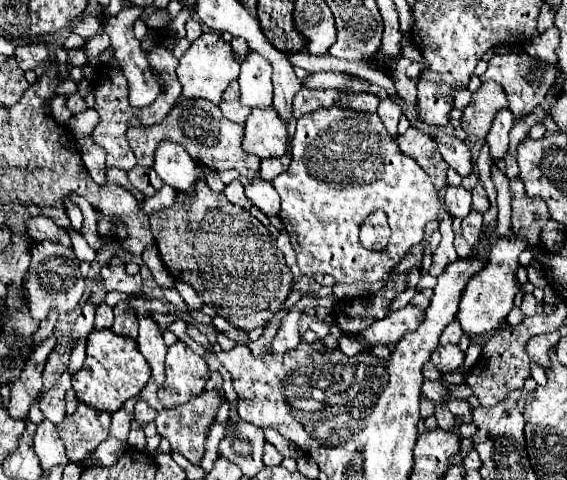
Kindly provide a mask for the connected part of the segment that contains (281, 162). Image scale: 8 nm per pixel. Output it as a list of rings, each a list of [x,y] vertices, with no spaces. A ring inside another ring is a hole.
[[[284,155],[284,157],[276,157],[276,159],[262,159],[262,165],[260,165],[260,179],[264,181],[272,181],[276,175],[280,175],[282,171],[286,171],[290,165],[290,155]]]

